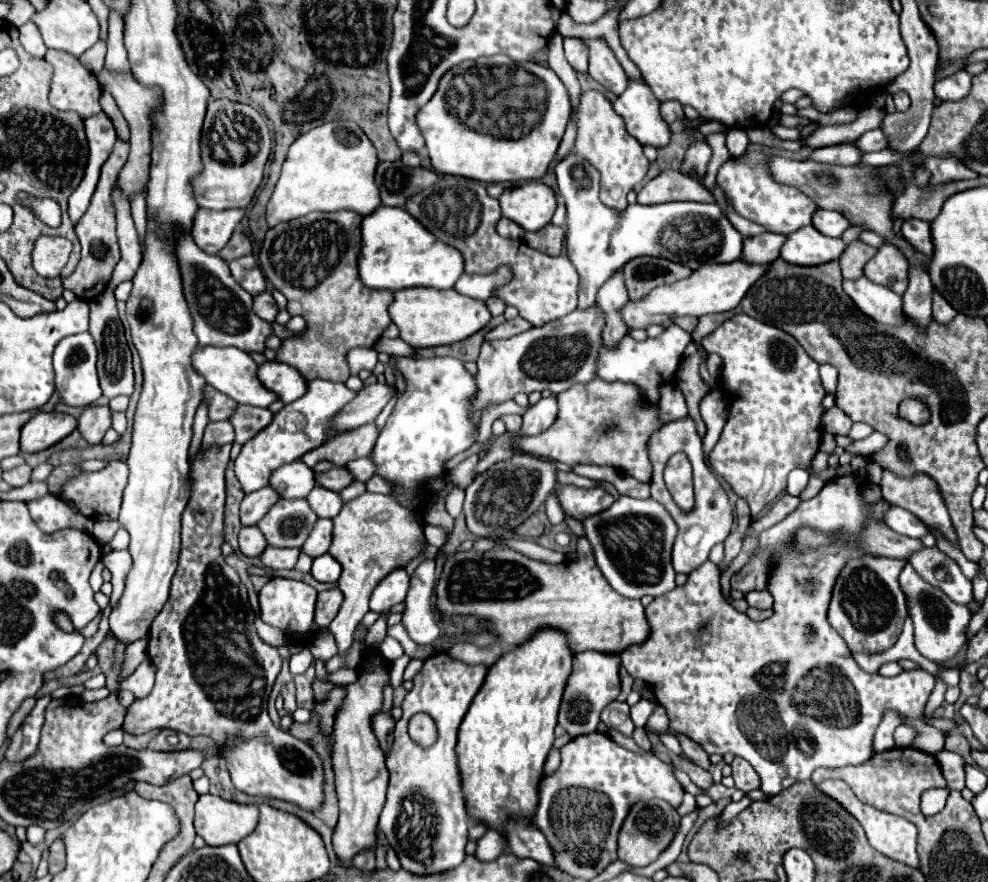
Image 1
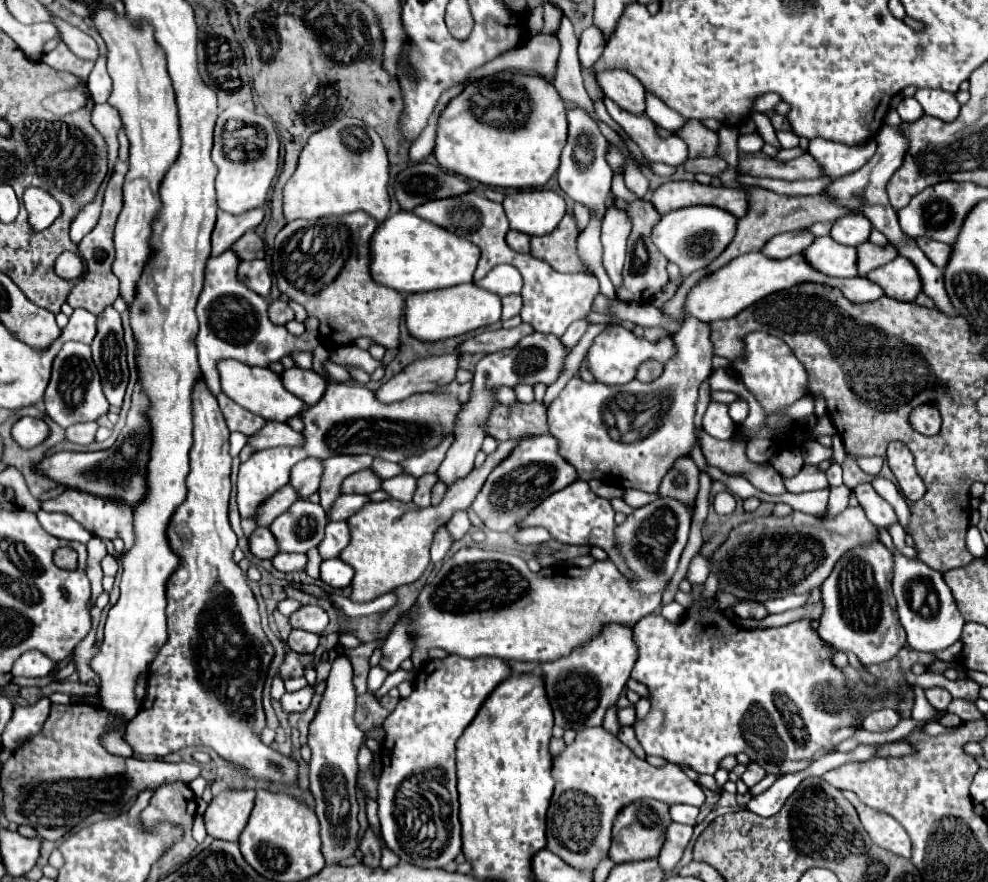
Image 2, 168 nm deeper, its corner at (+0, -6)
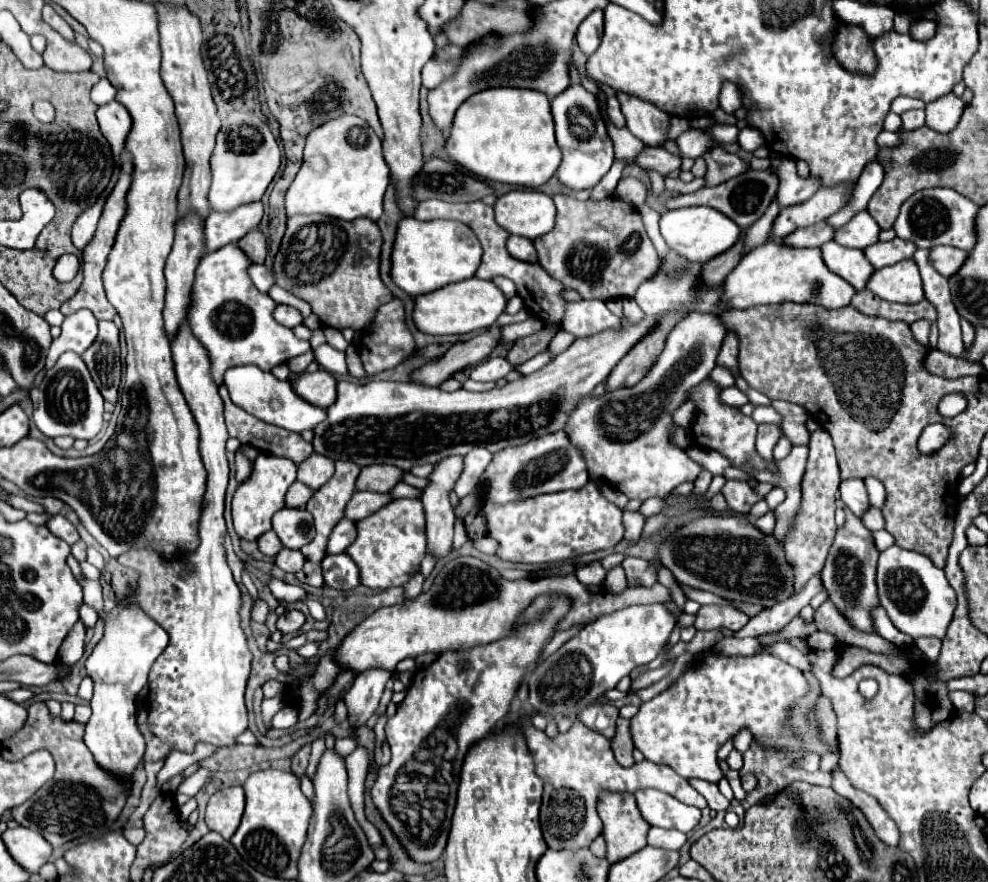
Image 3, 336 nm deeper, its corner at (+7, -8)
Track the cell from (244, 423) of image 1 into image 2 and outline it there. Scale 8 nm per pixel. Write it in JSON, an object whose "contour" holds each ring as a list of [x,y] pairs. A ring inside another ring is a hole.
{"contour":[[[267,423],[265,429],[253,437],[249,437],[249,445],[255,449],[267,449],[267,447],[279,447],[279,445],[289,445],[289,447],[299,447],[303,445],[305,439],[301,433],[293,431],[285,423]]]}

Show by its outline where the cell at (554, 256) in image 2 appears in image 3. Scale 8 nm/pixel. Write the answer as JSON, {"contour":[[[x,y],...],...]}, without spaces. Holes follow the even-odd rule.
{"contour":[[[556,195],[556,227],[534,239],[538,261],[558,277],[566,289],[578,291],[584,299],[608,301],[612,297],[634,297],[644,281],[660,271],[660,257],[646,235],[642,215],[636,207],[608,197],[600,203],[576,201],[574,197]]]}

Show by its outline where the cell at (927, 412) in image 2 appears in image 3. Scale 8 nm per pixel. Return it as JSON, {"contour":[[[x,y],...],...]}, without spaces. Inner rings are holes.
{"contour":[[[941,423],[930,424],[924,427],[919,439],[918,450],[924,454],[930,454],[942,447],[942,443],[946,443],[950,437],[948,427],[944,427]]]}

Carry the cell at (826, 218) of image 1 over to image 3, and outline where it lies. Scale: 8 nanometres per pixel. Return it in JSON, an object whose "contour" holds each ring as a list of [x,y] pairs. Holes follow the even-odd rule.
{"contour":[[[860,211],[846,225],[836,229],[834,241],[844,247],[866,249],[868,245],[878,241],[878,233],[880,233],[880,227],[874,221],[874,217],[868,211]]]}

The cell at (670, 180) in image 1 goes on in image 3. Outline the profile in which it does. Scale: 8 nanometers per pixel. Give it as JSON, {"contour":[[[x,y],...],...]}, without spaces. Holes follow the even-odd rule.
{"contour":[[[750,171],[742,177],[734,177],[732,181],[720,183],[716,187],[702,187],[694,193],[684,193],[670,197],[666,201],[666,209],[680,209],[680,207],[692,207],[692,205],[706,205],[712,209],[718,209],[726,217],[730,217],[740,229],[748,229],[752,223],[756,223],[764,211],[768,209],[772,197],[778,191],[778,179],[770,171]]]}

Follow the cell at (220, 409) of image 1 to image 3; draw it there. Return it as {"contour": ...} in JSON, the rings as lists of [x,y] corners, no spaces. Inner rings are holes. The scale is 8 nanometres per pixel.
{"contour":[[[224,385],[218,391],[224,401],[224,417],[226,417],[226,427],[230,437],[236,437],[246,445],[252,445],[262,453],[290,457],[296,463],[300,463],[312,453],[312,445],[306,443],[298,433],[290,433],[282,427],[266,425],[256,417],[250,417],[250,413],[246,413],[244,409],[238,409],[230,401]]]}

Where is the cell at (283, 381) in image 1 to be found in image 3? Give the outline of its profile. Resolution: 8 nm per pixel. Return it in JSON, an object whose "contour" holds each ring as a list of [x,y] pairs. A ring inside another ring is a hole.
{"contour":[[[316,371],[316,373],[296,373],[290,379],[290,385],[298,397],[304,401],[310,401],[318,407],[328,407],[334,403],[336,397],[336,379],[328,371]]]}

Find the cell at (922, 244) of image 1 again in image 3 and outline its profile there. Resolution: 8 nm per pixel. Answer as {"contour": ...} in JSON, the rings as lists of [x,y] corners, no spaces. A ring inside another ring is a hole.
{"contour":[[[932,247],[928,259],[938,273],[942,273],[944,277],[950,277],[960,269],[962,261],[966,259],[966,251],[954,249],[954,247]]]}

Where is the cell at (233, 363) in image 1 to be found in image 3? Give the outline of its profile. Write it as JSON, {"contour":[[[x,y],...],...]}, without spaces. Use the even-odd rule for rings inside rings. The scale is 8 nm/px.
{"contour":[[[248,365],[246,367],[230,367],[224,373],[224,385],[226,385],[234,405],[242,407],[250,415],[254,415],[260,421],[266,421],[270,425],[278,425],[278,427],[284,427],[288,431],[300,433],[304,429],[314,429],[314,425],[318,425],[320,421],[326,419],[326,411],[320,409],[320,407],[310,405],[304,399],[300,399],[292,391],[288,381],[280,381],[270,371],[262,371],[254,365],[250,365],[250,367]]]}

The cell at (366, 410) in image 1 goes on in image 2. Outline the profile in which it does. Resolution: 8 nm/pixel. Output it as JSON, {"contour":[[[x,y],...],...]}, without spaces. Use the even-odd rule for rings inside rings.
{"contour":[[[439,355],[413,361],[393,379],[389,379],[377,391],[377,397],[383,403],[393,403],[407,399],[413,393],[435,391],[439,387],[445,387],[455,379],[455,373],[459,369],[459,359],[461,359],[459,355]]]}

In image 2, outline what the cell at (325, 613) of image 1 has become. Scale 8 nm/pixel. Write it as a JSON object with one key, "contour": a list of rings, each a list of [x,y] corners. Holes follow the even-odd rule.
{"contour":[[[303,605],[301,609],[297,609],[291,617],[289,617],[289,625],[293,629],[303,629],[303,631],[311,631],[311,633],[321,633],[329,623],[329,617],[325,613],[325,609],[321,609],[319,605]]]}

